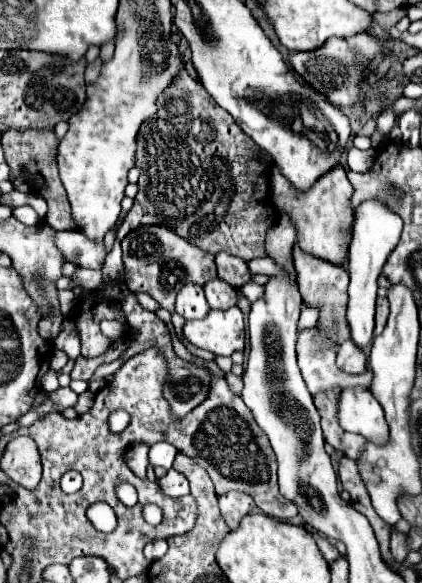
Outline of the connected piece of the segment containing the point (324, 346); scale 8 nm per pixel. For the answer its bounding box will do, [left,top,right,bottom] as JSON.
[297,328,371,396]

